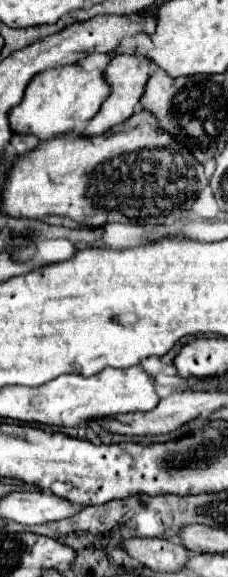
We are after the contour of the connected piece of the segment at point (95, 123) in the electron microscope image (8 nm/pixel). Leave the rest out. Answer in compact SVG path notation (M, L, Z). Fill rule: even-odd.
M117 54L109 66L105 68L105 76L107 76L107 82L111 84L111 96L101 104L101 110L97 112L95 118L89 120L87 128L83 130L85 136L95 136L95 134L103 134L107 132L109 128L125 122L137 108L139 108L139 102L141 102L141 96L145 92L145 86L147 86L147 80L151 76L151 68L153 68L153 60L147 58L147 56L139 56L139 54Z

